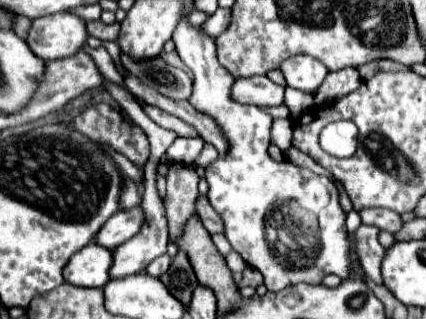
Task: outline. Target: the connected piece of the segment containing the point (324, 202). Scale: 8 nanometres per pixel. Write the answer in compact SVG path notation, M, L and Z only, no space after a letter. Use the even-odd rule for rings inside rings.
M183 19L173 33L173 41L181 61L193 71L193 95L189 103L195 105L199 113L215 117L215 123L227 137L227 153L205 167L205 179L209 183L209 203L221 215L225 237L231 247L251 267L261 271L269 291L281 291L297 283L319 285L329 273L345 279L349 275L349 235L345 227L345 211L339 205L339 193L331 179L305 171L287 159L275 161L267 153L273 119L255 105L239 105L237 101L231 101L231 81L235 79L223 69L223 65L219 65L213 37L189 27L187 19ZM283 201L303 201L303 205L315 209L315 217L319 217L319 253L315 253L315 261L311 261L307 269L287 269L287 265L271 253L271 245L267 245L267 237L263 237L263 221L267 221L267 213L283 205Z

